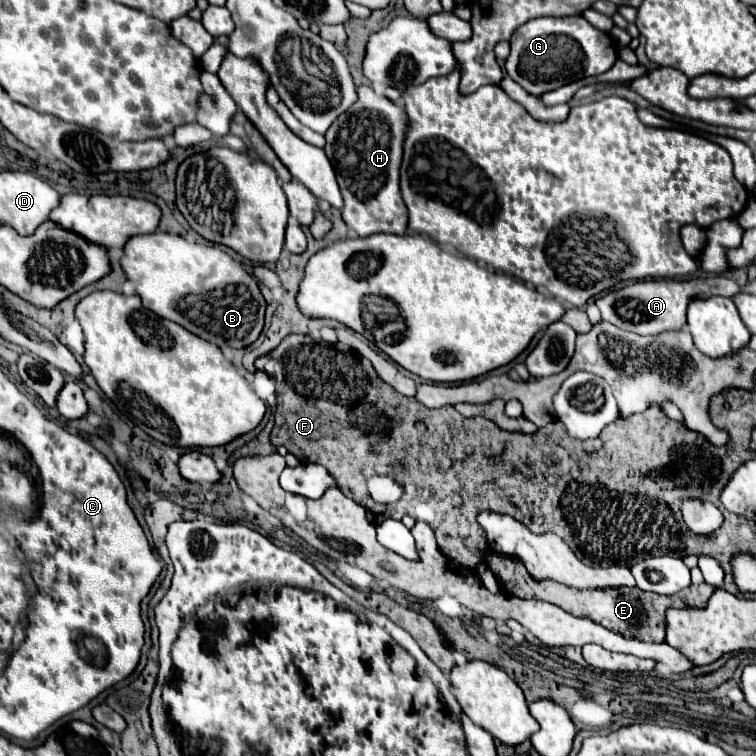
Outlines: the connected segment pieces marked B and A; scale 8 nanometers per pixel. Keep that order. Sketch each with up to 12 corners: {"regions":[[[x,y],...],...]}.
{"regions":[[[166,232],[124,244],[144,308],[246,348],[266,302],[218,246]],[[726,276],[644,280],[596,300],[636,334],[686,326],[694,298],[740,292]]]}

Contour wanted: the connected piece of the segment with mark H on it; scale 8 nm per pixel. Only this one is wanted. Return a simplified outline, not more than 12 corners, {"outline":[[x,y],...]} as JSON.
{"outline":[[358,86],[324,152],[358,236],[406,232],[402,106]]}

